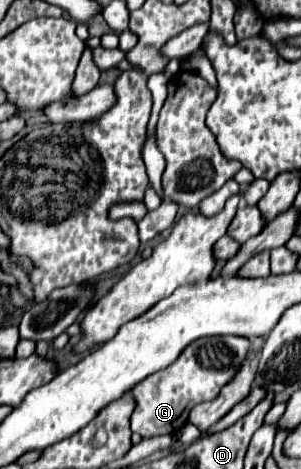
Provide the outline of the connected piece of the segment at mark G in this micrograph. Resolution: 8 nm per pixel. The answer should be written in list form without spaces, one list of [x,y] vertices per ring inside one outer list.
[[[213,336],[189,344],[179,360],[147,376],[143,382],[139,382],[139,386],[133,388],[137,406],[131,416],[131,430],[143,438],[179,432],[187,424],[191,408],[201,402],[215,400],[221,388],[235,378],[249,354],[249,346],[251,342],[241,336]]]

